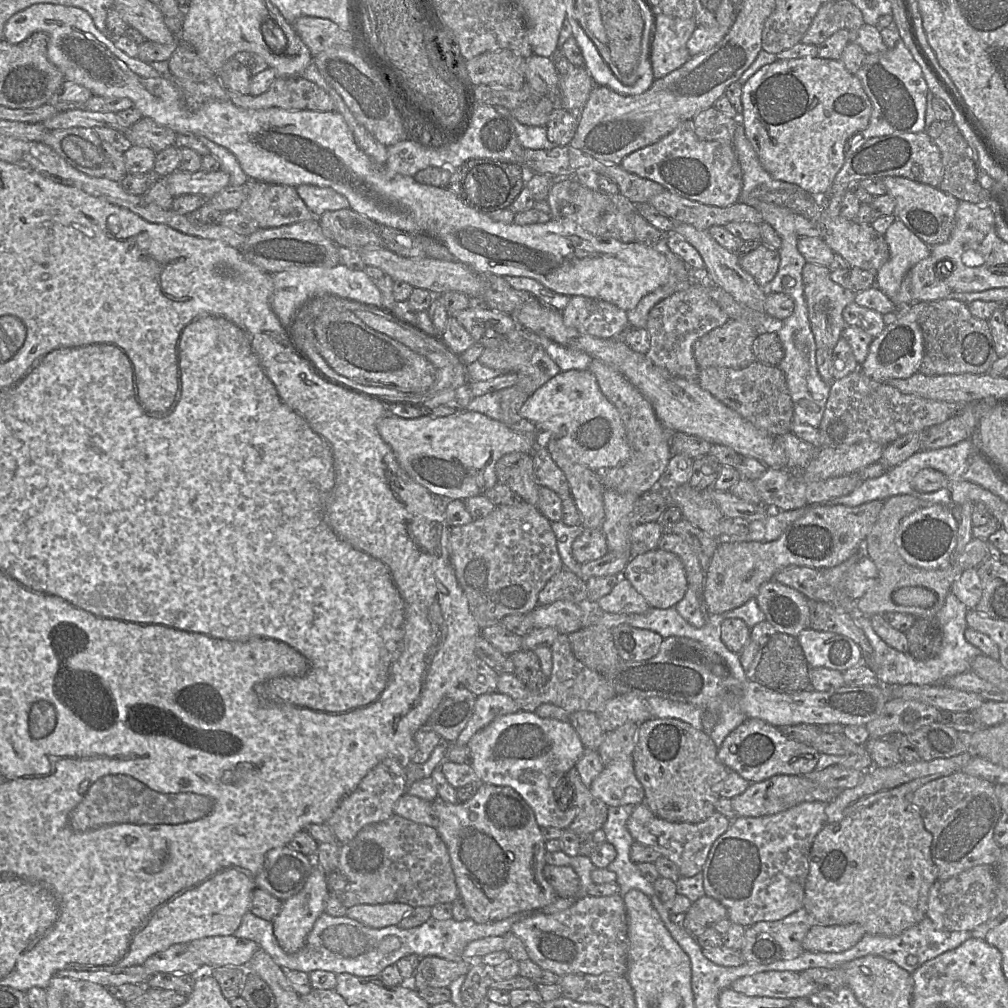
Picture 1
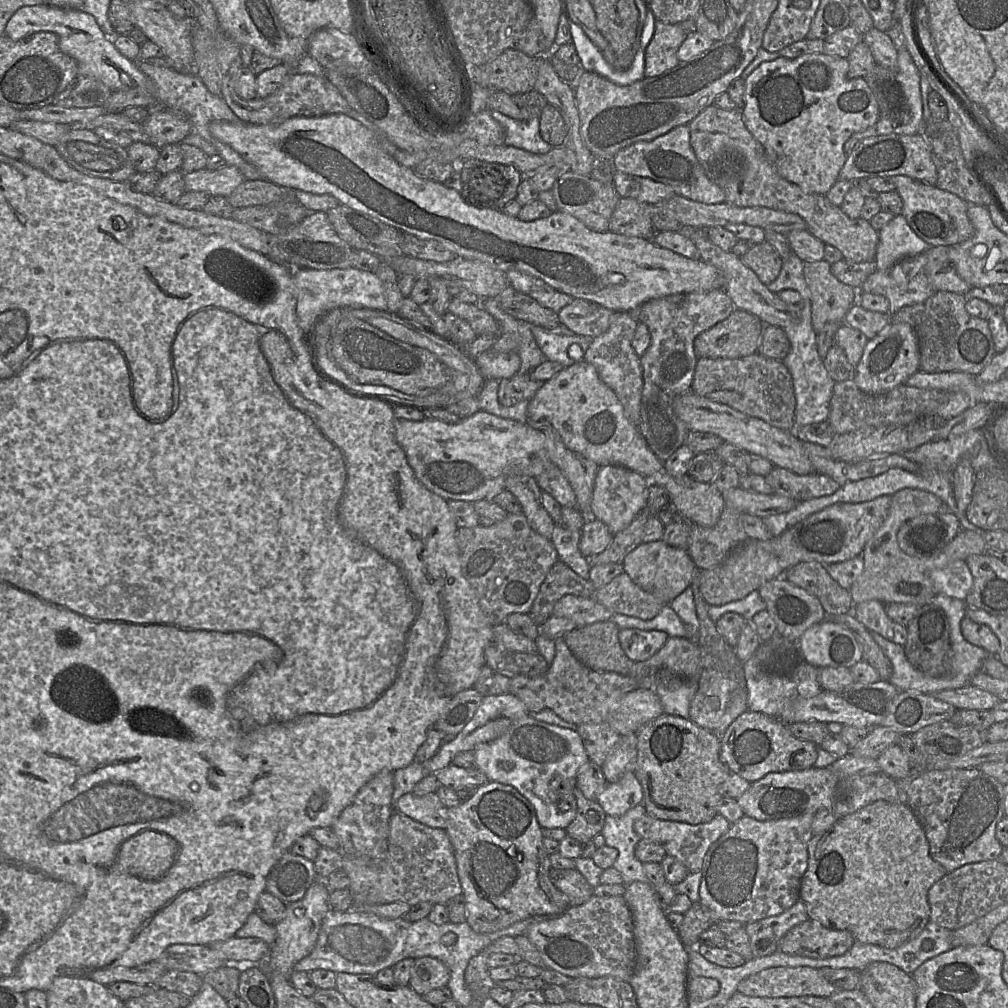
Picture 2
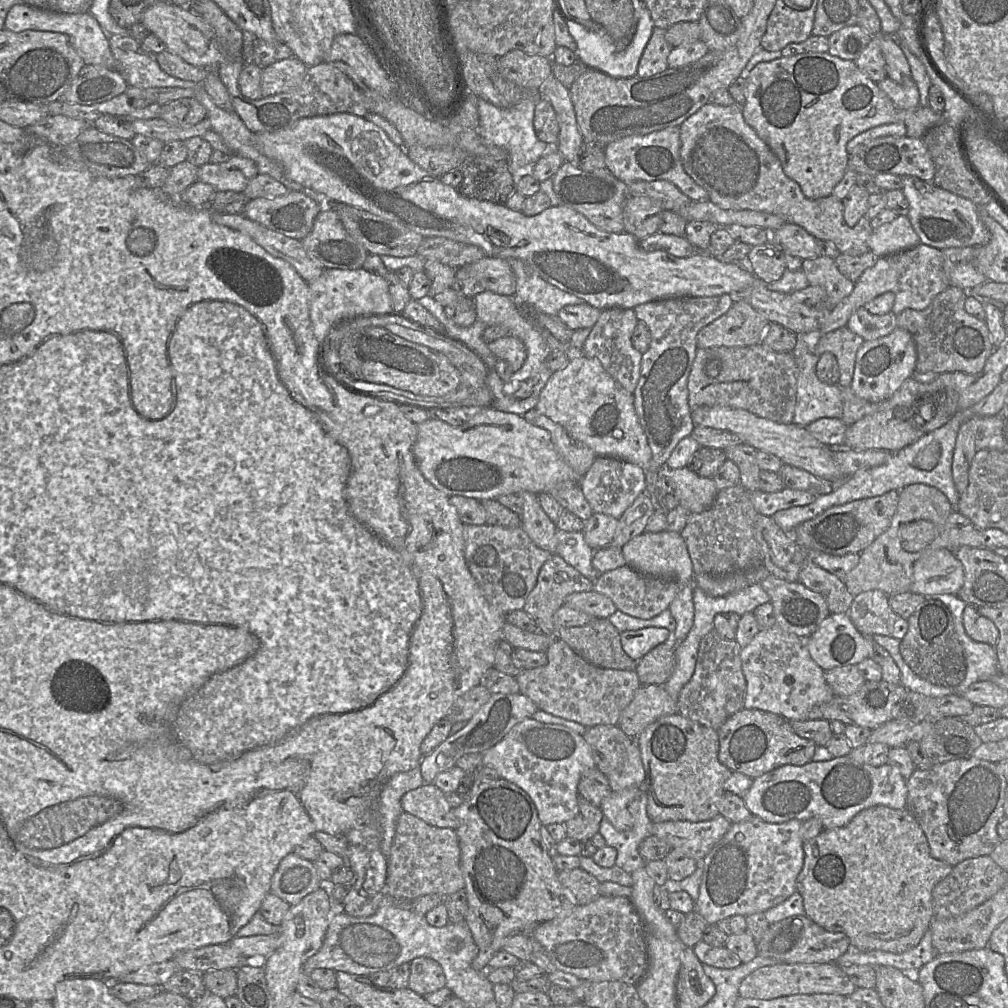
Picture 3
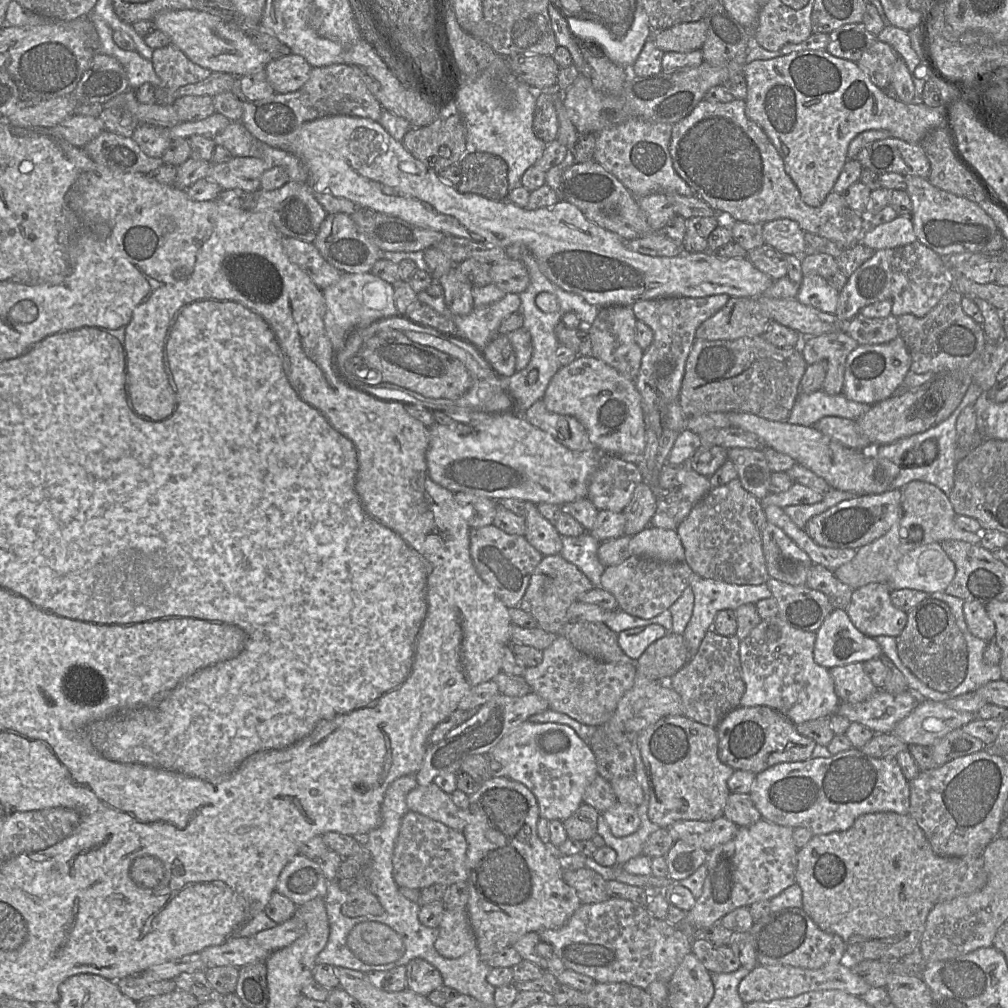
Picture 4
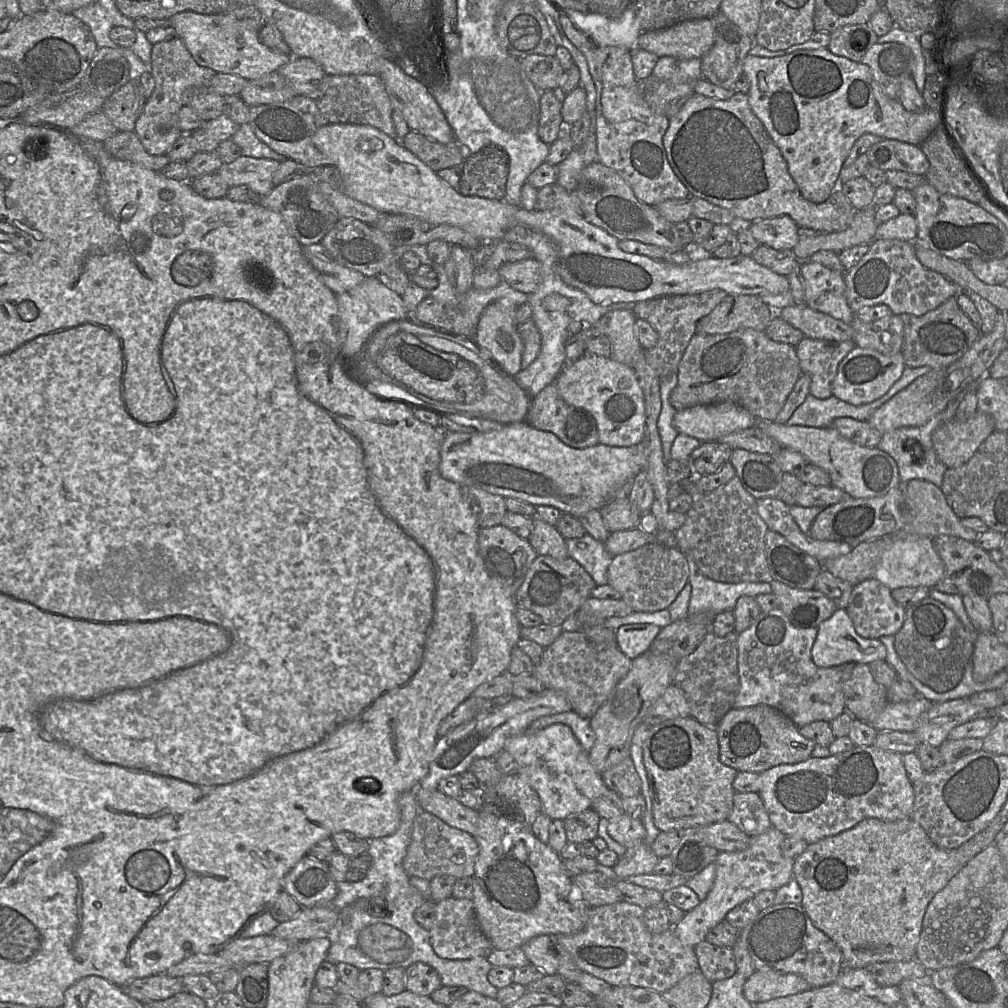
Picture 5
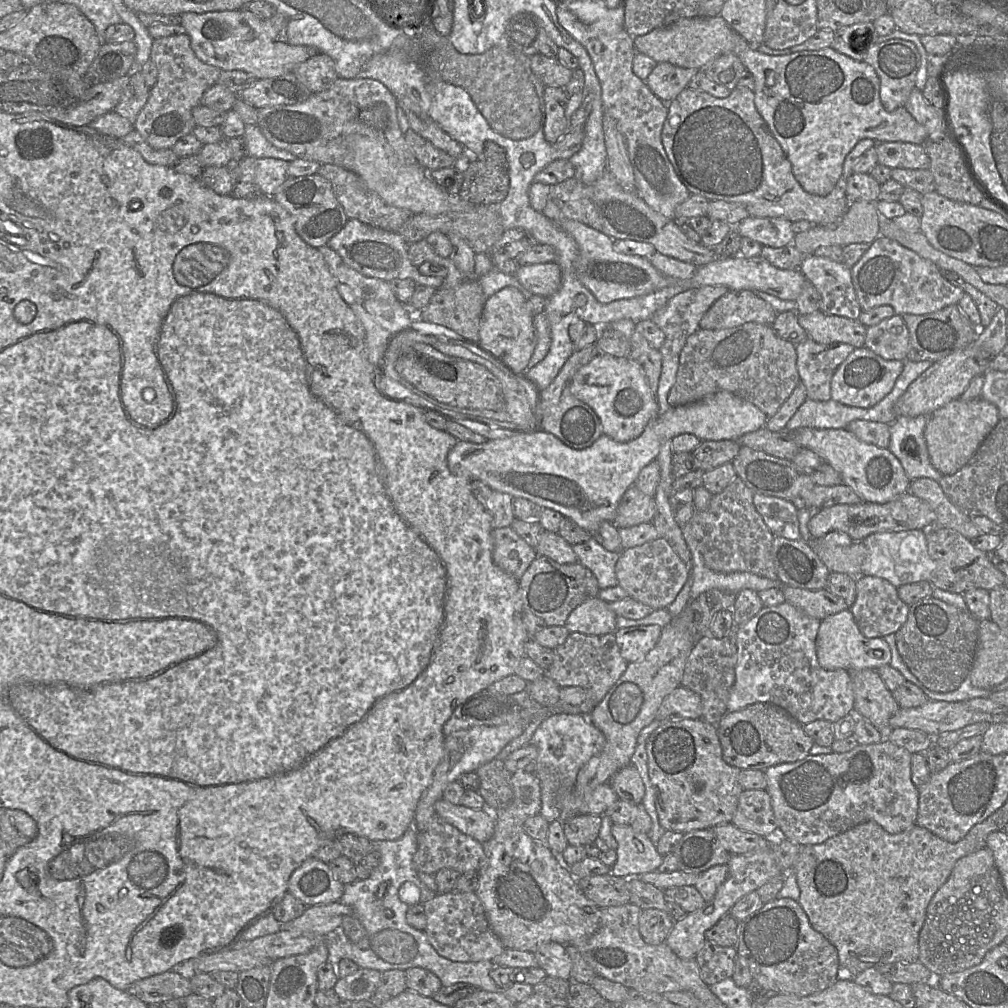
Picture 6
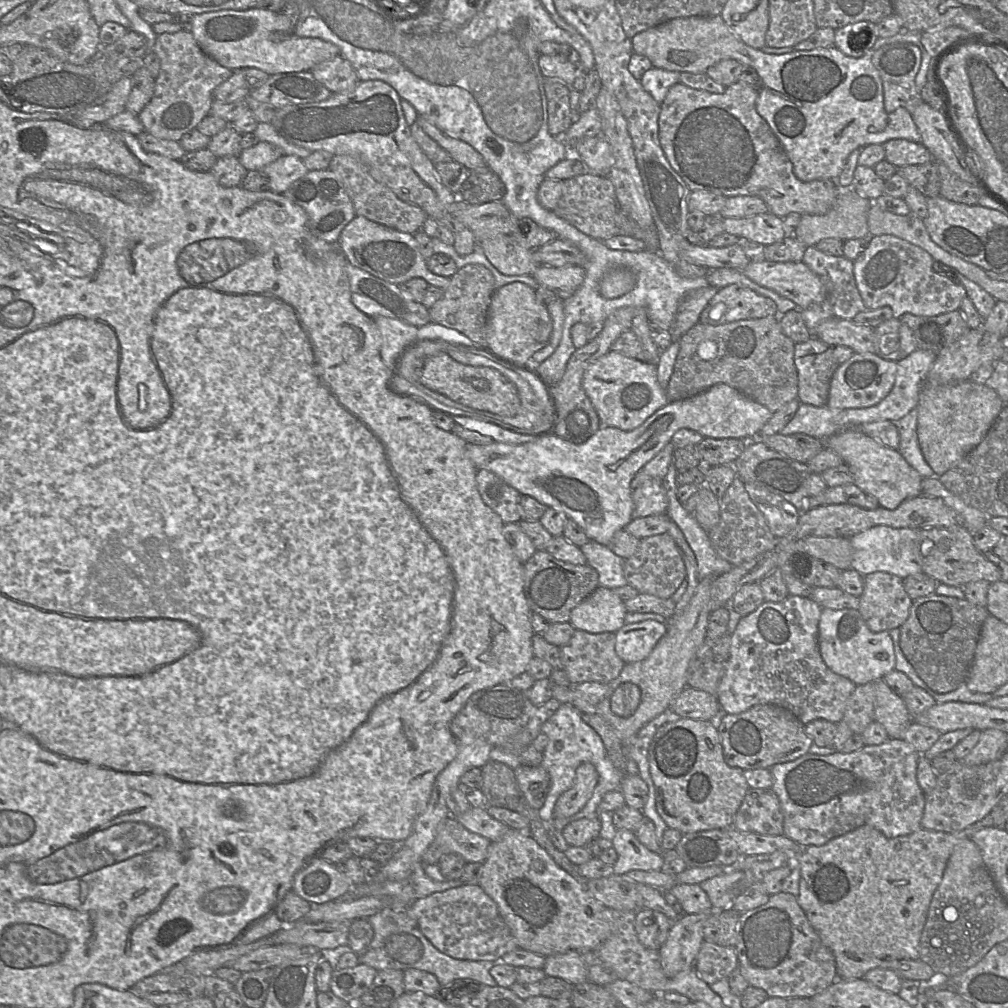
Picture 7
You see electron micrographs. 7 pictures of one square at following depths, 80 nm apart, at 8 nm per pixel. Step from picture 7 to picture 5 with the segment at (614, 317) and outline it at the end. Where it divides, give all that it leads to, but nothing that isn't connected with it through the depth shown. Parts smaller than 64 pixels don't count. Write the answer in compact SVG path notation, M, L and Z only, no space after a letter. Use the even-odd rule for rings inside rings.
M554 382L532 398L527 422L536 429L553 433L564 444L575 449L583 449L599 443L594 417L584 409L567 404L559 396Z

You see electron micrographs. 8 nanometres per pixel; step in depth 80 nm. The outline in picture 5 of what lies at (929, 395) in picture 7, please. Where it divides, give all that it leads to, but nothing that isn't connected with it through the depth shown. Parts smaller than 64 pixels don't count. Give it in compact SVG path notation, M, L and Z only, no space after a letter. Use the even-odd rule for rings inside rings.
M977 411L966 421L952 419L938 426L932 433L933 448L948 469L957 468L966 463L994 431L993 417Z

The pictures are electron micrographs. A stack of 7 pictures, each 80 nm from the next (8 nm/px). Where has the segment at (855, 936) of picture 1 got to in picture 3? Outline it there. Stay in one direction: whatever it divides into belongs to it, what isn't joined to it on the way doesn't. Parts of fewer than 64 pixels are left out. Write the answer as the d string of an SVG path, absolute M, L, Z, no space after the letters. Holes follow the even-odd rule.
M806 914L792 916L770 924L761 940L757 942L758 955L786 964L836 963L850 947L846 934L827 931Z

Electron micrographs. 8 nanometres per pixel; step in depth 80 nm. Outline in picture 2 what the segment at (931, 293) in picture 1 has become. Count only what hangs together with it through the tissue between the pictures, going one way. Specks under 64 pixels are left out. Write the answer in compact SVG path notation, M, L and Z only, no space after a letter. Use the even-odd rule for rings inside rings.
M932 246L927 250L926 275L936 292L965 295L972 287L958 275L948 250L948 246Z

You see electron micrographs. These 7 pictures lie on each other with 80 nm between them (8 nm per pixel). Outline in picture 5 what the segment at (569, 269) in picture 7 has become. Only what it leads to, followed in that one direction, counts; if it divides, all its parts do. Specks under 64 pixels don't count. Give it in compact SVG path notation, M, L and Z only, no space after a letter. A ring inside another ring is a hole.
M534 258L505 263L498 272L501 281L526 294L535 292L541 282L540 263Z

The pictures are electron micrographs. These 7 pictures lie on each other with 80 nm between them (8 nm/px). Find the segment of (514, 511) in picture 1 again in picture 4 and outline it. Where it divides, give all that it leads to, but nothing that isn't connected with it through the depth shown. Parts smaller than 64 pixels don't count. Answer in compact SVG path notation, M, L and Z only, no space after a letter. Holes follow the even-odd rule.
M493 524L470 529L470 554L479 576L508 608L519 605L535 568L543 559L525 536L508 534Z

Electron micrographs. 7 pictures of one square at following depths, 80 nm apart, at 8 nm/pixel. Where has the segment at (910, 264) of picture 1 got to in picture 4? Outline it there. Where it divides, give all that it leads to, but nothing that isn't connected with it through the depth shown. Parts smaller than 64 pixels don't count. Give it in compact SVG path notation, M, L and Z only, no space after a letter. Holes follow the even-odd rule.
M899 215L890 222L868 229L861 244L880 250L904 246L916 240L911 215Z

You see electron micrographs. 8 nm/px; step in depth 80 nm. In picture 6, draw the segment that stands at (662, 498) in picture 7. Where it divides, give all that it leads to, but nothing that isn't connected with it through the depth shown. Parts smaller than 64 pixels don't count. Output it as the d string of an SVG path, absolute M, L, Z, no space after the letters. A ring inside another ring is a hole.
M633 484L622 496L616 516L611 523L620 529L652 522L655 510L654 497L644 494Z

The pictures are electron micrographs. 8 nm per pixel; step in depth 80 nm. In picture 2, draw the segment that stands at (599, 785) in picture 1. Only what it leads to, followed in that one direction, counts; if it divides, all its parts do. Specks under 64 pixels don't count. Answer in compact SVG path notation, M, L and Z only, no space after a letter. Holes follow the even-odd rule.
M628 771L616 782L608 783L597 801L607 815L618 817L643 803L642 786L635 773Z

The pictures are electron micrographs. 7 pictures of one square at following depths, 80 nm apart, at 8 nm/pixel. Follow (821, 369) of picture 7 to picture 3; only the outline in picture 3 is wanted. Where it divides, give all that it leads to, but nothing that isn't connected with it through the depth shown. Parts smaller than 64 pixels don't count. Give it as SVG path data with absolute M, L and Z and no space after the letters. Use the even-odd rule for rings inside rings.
M847 326L817 337L814 353L820 357L823 353L830 352L836 357L839 367L837 385L841 388L851 385L856 354L863 343L864 339Z

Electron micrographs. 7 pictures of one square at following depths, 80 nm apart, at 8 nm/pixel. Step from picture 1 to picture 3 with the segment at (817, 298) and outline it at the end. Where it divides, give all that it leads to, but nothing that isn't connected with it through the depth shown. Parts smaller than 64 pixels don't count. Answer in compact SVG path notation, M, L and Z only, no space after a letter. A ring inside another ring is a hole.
M819 255L813 259L802 260L802 270L809 285L825 290L826 303L821 308L833 308L854 289L855 283L839 271L831 257Z

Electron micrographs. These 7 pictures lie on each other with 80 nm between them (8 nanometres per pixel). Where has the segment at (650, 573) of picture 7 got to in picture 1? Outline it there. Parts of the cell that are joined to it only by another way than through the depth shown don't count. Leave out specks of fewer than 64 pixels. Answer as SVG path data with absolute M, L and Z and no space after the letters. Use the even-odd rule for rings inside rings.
M623 576L597 604L601 610L614 614L642 614L650 608L644 597Z

